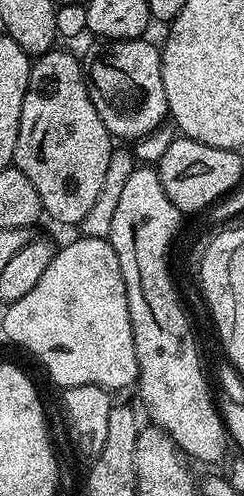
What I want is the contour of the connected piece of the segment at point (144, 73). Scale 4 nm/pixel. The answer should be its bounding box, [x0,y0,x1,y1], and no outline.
[85,37,169,140]

